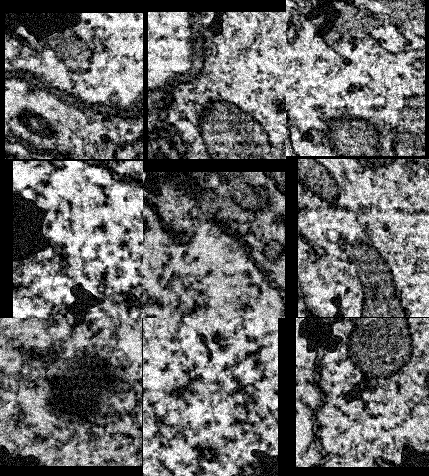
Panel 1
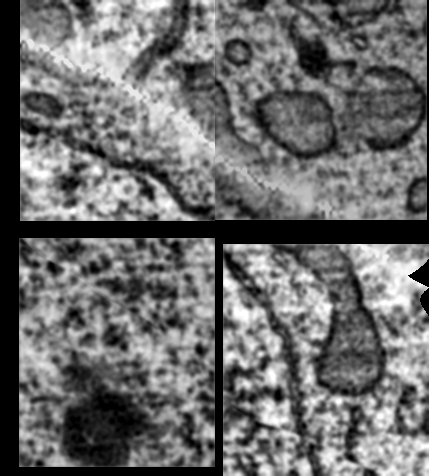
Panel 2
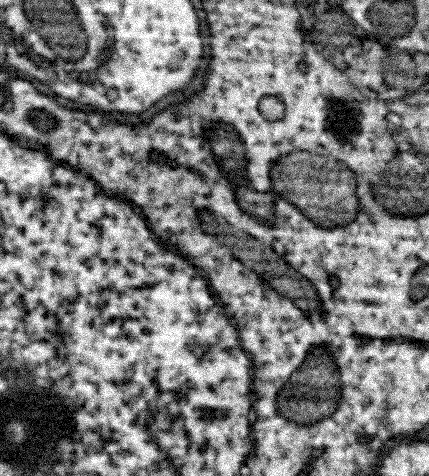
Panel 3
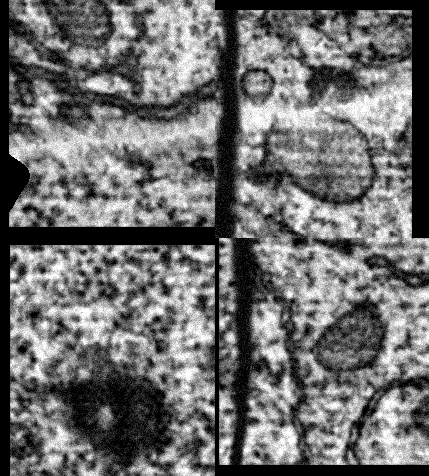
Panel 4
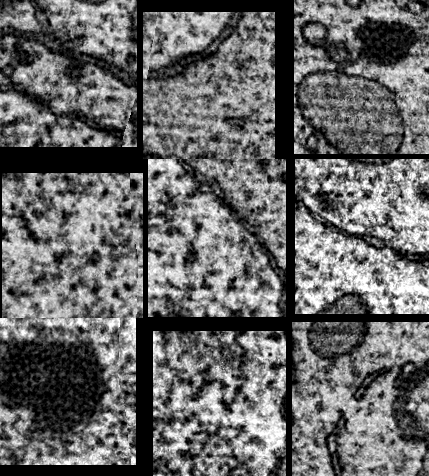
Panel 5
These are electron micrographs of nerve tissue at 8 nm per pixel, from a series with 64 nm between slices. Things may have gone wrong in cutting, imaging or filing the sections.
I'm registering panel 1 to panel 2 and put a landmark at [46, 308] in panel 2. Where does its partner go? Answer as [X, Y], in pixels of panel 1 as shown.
[25, 302]

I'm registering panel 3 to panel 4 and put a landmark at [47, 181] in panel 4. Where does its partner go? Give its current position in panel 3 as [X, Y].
[0, 191]

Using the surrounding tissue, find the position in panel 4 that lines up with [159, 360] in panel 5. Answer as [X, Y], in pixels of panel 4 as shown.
[199, 395]

